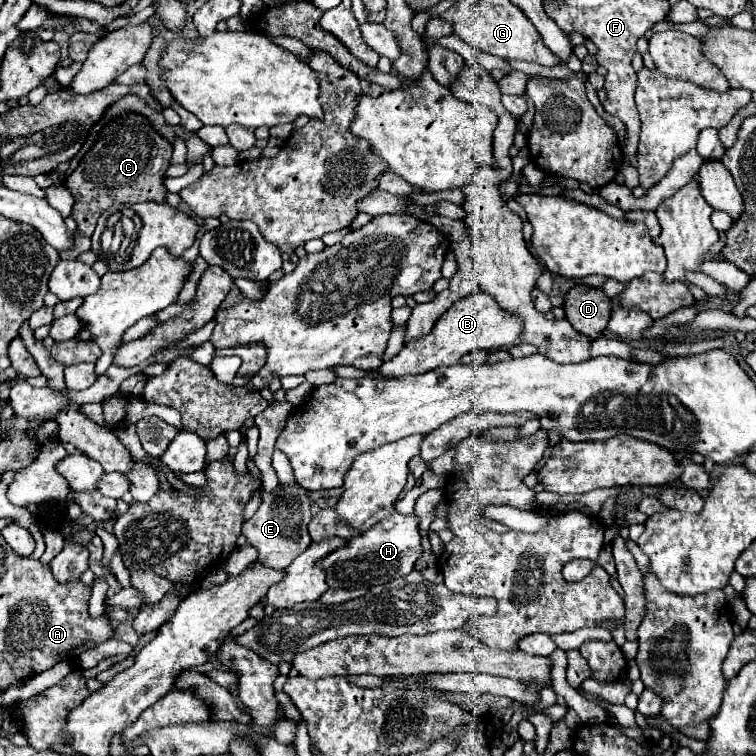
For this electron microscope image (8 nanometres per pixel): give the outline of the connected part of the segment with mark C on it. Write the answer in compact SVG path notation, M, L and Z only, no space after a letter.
M132 114L112 121L64 182L76 200L72 218L78 222L78 230L86 236L92 236L96 220L112 204L134 204L148 200L164 202L164 172L170 166L170 156L172 144L168 144L168 140L164 140L144 116Z

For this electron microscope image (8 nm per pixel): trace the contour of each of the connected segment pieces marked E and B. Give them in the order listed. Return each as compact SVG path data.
M278 484L274 492L276 494L268 494L262 490L262 504L256 514L242 526L242 534L258 550L260 562L272 568L286 568L312 542L308 534L308 522L312 520L310 498L308 490L304 490L300 484Z
M476 288L462 300L456 300L452 308L440 316L438 324L432 328L428 336L404 346L400 354L394 360L384 362L378 368L378 372L382 378L400 378L408 374L428 372L438 366L452 366L452 364L458 364L460 358L470 350L476 350L476 348L496 350L496 348L512 346L522 334L522 328L524 328L524 320L520 320L520 316L502 310L490 294Z

